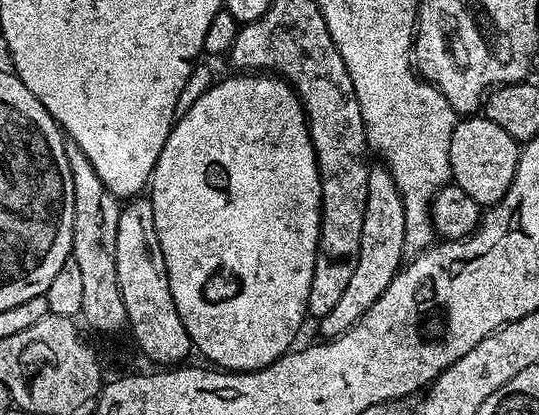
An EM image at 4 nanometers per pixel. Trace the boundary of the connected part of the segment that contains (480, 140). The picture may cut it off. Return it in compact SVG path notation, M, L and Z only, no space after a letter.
M467 116L456 121L449 144L449 164L454 185L469 192L480 207L494 206L503 199L509 184L513 184L520 149L520 143L514 142L505 128L497 128L497 124L486 116Z

